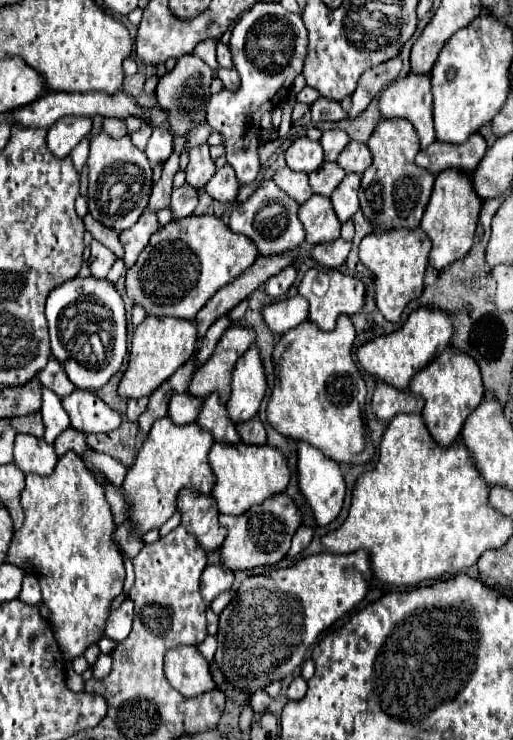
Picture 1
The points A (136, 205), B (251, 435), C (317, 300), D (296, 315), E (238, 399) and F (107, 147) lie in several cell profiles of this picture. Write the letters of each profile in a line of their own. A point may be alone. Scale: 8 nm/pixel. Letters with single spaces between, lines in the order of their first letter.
A F
B
C
D
E

